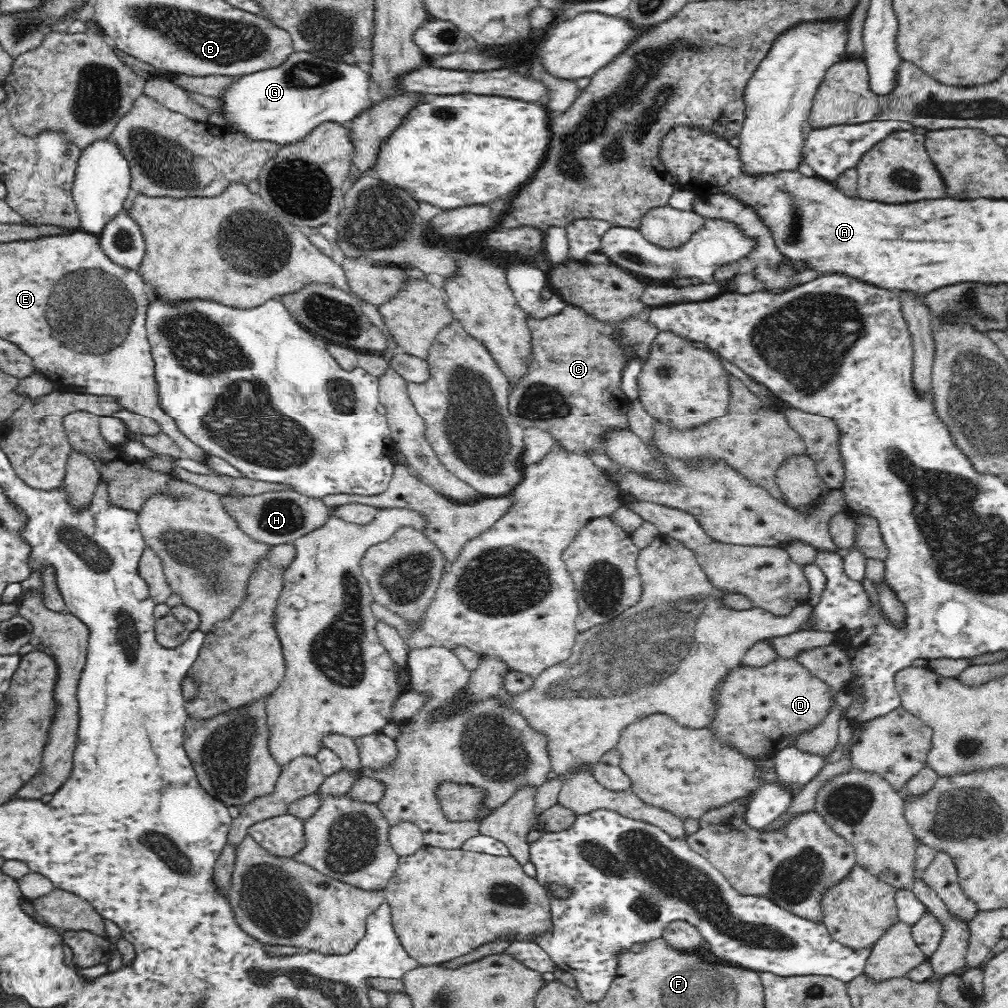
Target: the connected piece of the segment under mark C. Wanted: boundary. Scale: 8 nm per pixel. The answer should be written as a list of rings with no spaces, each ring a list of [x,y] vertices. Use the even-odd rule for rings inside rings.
[[[570,304],[560,314],[552,314],[546,318],[529,318],[526,315],[526,322],[532,331],[531,364],[526,377],[514,387],[510,383],[508,408],[513,421],[520,424],[520,428],[524,430],[544,430],[568,452],[605,454],[604,442],[607,433],[636,428],[628,417],[630,400],[621,388],[627,355],[620,343],[614,340],[616,327],[594,319],[580,307]]]

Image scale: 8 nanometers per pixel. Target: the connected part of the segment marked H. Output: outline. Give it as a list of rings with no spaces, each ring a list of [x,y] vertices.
[[[295,491],[264,492],[258,496],[233,496],[222,497],[223,509],[236,521],[237,526],[252,540],[278,546],[278,544],[290,544],[302,536],[306,536],[312,530],[318,530],[326,524],[328,516],[333,509],[320,499],[310,499]]]

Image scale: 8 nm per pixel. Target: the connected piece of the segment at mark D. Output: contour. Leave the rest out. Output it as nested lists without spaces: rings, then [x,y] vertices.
[[[776,657],[770,664],[766,664],[761,667],[752,667],[750,665],[738,665],[733,668],[717,685],[715,688],[715,693],[713,694],[713,700],[717,702],[715,706],[715,715],[713,719],[709,722],[707,728],[709,728],[715,737],[722,743],[728,744],[729,746],[735,746],[739,748],[737,751],[745,754],[748,758],[756,758],[756,756],[762,756],[762,754],[772,754],[775,756],[776,752],[784,750],[784,748],[790,748],[790,746],[797,746],[798,736],[802,736],[802,732],[810,732],[814,730],[820,722],[824,722],[824,718],[828,716],[830,708],[834,706],[834,699],[832,699],[832,694],[835,695],[836,690],[834,690],[830,685],[826,684],[823,680],[820,680],[817,676],[814,676],[800,661],[796,659],[787,659],[782,657]]]

